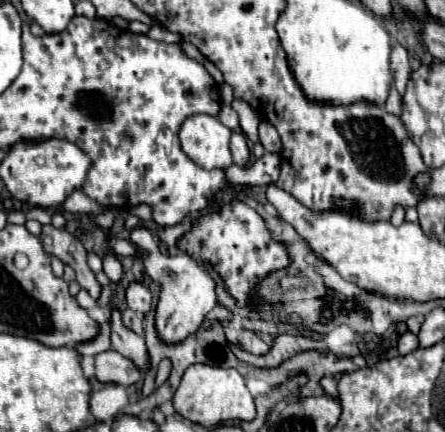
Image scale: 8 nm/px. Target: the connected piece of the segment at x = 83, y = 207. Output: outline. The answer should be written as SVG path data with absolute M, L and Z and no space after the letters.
M72 191L72 193L64 199L62 209L64 209L64 211L70 211L70 213L100 213L104 207L98 205L96 201L88 199L82 191Z

